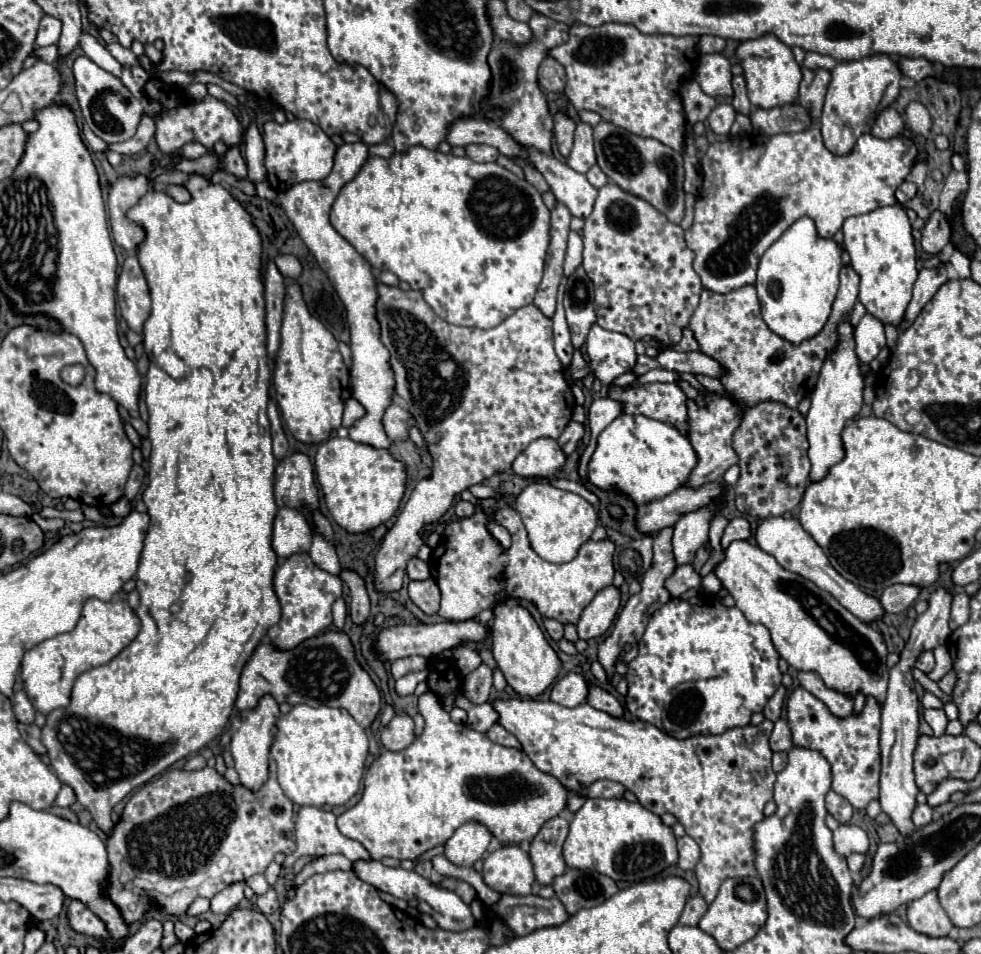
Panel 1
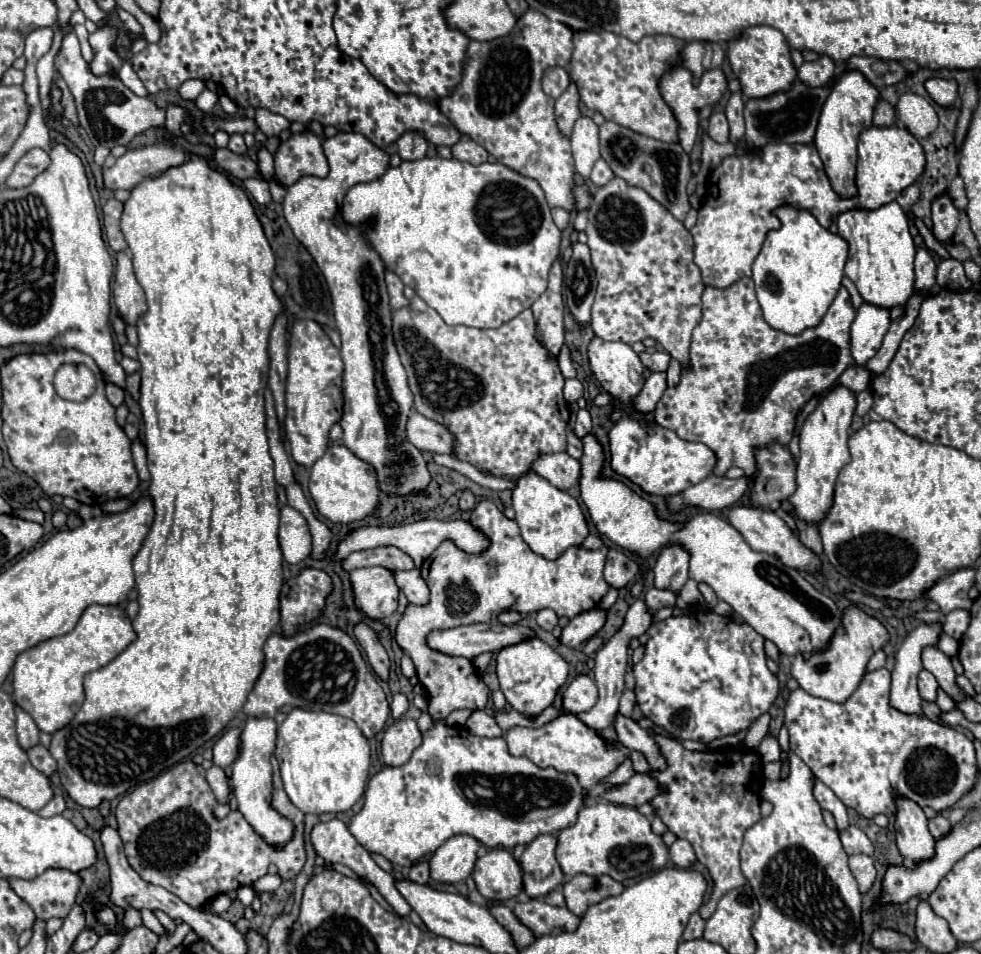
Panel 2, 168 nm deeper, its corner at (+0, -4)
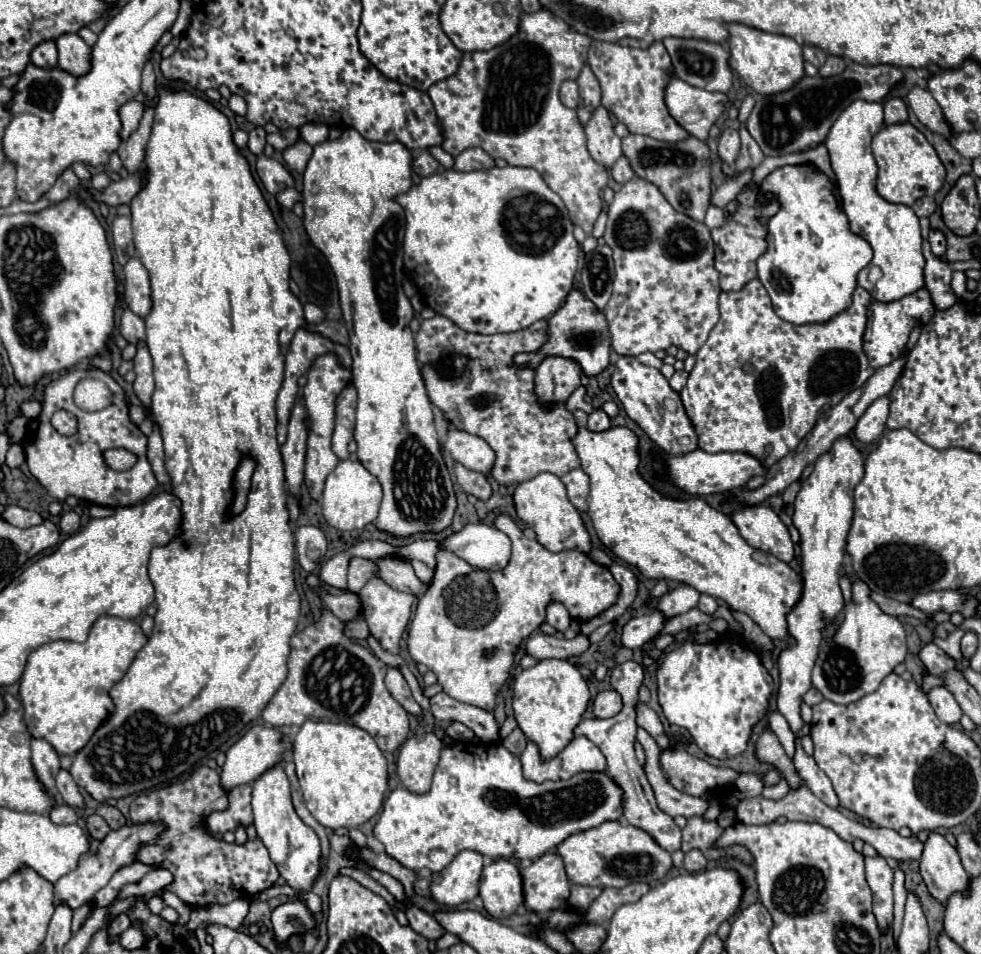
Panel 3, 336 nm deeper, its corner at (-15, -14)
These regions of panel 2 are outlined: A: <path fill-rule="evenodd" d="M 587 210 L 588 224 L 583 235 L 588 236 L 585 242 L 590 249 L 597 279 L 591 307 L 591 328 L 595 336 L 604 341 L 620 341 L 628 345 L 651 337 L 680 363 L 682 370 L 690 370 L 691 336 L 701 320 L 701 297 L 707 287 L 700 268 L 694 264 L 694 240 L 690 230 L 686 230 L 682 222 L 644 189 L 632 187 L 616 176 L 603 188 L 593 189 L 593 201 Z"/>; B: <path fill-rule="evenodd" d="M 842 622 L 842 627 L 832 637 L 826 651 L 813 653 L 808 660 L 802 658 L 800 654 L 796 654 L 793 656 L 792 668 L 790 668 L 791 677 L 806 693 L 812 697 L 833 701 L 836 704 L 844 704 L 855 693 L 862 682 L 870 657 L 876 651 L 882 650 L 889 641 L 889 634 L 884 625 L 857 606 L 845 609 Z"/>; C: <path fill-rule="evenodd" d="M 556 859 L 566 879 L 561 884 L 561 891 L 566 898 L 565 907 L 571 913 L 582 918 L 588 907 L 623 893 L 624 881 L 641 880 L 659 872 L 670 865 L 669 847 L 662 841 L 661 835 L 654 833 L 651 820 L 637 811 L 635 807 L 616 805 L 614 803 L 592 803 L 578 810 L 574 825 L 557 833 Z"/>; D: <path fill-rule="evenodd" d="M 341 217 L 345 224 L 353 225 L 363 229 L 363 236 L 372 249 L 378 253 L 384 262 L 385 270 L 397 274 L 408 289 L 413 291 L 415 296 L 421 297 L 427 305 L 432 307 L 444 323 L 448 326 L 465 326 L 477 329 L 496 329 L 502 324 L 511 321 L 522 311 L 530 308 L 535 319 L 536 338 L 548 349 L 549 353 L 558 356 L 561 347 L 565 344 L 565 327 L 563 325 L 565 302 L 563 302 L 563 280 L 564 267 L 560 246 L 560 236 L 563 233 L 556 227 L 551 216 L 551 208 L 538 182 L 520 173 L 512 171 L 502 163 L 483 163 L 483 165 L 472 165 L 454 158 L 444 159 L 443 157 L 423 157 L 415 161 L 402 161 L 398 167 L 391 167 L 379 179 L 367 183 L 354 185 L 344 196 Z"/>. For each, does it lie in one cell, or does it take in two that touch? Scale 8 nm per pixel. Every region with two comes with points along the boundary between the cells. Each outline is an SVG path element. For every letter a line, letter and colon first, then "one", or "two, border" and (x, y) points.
A: one
B: one
C: two, border (566, 877), (576, 873), (590, 875), (607, 874), (622, 883)
D: two, border (559, 257), (553, 262), (548, 271), (546, 287), (528, 307)

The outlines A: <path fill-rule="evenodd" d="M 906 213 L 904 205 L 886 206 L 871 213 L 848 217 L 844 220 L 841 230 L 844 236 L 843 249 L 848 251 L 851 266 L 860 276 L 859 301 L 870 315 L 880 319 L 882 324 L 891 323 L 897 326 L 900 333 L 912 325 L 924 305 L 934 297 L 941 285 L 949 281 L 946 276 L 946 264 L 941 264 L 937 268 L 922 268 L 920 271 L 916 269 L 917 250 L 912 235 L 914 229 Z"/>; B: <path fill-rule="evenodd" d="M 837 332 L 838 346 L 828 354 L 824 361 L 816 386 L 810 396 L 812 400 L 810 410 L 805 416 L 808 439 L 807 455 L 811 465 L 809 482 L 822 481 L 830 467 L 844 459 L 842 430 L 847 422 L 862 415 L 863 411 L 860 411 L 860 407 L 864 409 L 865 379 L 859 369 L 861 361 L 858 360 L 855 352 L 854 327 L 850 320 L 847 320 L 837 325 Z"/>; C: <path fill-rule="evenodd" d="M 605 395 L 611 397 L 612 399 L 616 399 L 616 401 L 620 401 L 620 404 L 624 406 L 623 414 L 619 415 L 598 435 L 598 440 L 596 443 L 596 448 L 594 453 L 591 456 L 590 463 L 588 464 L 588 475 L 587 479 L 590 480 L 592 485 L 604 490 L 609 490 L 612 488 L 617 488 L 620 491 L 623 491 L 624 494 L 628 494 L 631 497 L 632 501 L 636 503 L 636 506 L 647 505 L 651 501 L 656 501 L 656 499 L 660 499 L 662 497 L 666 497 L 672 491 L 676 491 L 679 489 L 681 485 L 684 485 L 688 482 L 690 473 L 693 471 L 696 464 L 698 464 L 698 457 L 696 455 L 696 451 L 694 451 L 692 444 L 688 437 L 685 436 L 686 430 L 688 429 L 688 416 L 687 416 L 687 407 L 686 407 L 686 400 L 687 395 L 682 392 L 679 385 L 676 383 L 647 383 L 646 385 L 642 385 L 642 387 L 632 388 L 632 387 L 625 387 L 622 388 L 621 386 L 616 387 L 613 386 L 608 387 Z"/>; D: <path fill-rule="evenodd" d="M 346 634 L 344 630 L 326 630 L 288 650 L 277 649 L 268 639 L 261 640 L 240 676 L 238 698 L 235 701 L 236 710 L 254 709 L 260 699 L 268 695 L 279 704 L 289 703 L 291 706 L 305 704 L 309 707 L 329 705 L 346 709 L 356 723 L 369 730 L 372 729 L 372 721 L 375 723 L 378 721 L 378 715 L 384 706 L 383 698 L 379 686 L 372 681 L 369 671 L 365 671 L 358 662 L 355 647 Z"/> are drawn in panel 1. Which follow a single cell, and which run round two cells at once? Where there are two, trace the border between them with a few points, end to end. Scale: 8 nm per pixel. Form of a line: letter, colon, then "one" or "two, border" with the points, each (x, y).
A: two, border (919, 271), (912, 287), (911, 299), (905, 307), (903, 317), (896, 325)
B: one
C: two, border (623, 413), (643, 414), (662, 420), (675, 426), (684, 434)
D: one

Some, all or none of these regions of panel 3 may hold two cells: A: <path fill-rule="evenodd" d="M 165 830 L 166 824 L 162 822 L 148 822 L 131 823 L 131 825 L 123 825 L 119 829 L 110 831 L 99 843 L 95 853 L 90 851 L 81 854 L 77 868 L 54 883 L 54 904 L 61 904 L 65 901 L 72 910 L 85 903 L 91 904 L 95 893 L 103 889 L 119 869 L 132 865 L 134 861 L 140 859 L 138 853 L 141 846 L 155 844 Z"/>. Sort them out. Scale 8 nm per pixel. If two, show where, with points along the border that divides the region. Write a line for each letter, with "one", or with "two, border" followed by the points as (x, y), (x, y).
A: one

